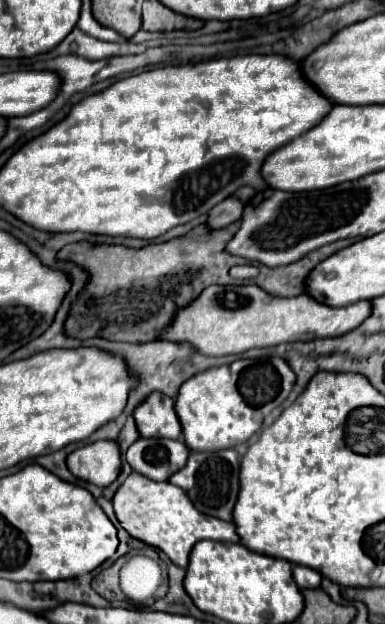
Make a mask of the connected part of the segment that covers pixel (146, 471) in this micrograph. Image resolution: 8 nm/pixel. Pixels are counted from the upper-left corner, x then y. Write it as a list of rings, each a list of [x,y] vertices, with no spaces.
[[[138,438],[126,452],[132,470],[156,482],[166,482],[170,474],[182,470],[186,458],[186,444],[168,438]]]

